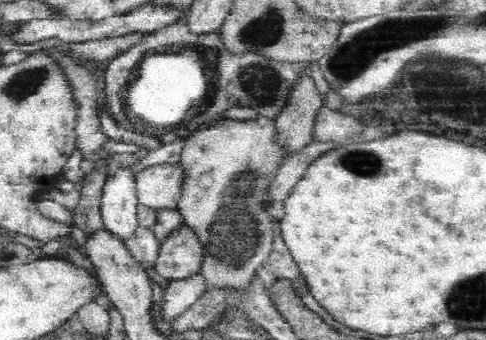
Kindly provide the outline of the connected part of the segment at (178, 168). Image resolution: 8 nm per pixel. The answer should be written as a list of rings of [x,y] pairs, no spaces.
[[[162,162],[137,173],[140,204],[173,210],[184,196],[186,167],[179,162]]]

